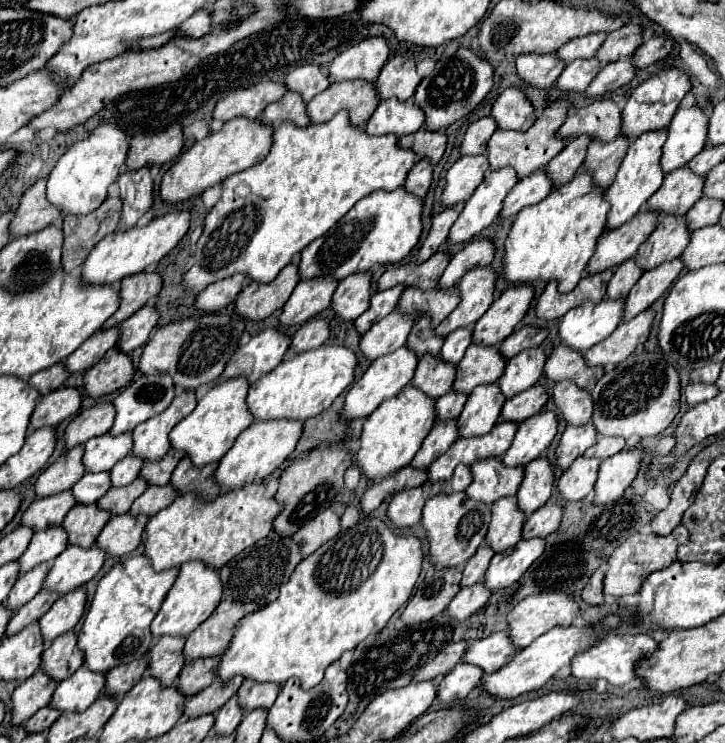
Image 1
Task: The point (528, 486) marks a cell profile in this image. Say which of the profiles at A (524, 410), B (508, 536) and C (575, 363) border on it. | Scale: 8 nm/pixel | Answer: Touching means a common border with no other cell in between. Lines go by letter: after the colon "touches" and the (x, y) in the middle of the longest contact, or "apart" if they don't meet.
A: apart
B: touches (518, 508)
C: apart

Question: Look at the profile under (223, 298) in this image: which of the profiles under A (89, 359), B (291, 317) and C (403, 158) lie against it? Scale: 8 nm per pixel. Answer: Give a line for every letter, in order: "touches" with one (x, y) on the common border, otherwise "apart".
A: apart
B: apart
C: touches (222, 280)

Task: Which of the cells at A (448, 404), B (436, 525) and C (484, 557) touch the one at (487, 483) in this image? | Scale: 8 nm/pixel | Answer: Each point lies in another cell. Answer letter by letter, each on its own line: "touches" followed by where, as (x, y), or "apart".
A: apart
B: touches (476, 500)
C: apart

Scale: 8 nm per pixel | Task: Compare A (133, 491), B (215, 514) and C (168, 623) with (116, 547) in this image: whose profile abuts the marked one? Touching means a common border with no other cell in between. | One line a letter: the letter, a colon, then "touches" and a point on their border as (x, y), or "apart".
A: touches (119, 514)
B: touches (144, 529)
C: apart

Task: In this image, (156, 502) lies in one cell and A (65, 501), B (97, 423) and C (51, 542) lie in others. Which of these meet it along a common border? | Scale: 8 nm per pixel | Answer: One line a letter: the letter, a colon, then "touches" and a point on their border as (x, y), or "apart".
A: apart
B: apart
C: apart

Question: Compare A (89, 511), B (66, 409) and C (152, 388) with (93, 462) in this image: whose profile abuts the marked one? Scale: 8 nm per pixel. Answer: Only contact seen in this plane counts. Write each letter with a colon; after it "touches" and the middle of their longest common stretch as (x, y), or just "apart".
A: apart
B: apart
C: touches (118, 434)

